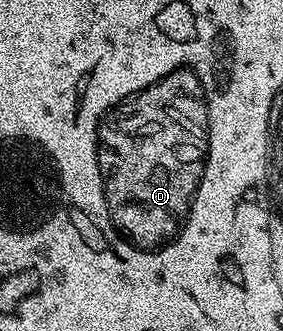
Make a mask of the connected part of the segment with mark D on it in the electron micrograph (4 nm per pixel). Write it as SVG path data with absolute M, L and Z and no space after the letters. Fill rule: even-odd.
M178 62L178 66L170 66L166 74L150 78L146 86L138 86L138 90L130 90L130 94L114 98L110 106L102 106L102 110L98 110L98 118L94 118L94 170L98 170L98 190L102 190L102 206L106 206L106 222L110 222L110 234L114 234L122 246L130 246L130 250L138 250L138 254L150 254L150 258L154 258L154 254L162 254L162 250L170 250L170 246L178 246L178 238L186 234L186 226L190 226L190 218L194 218L194 202L198 202L198 190L202 190L206 174L210 174L210 150L214 150L210 90L206 90L206 82L202 82L202 74L198 74L198 66L194 66L194 62Z

